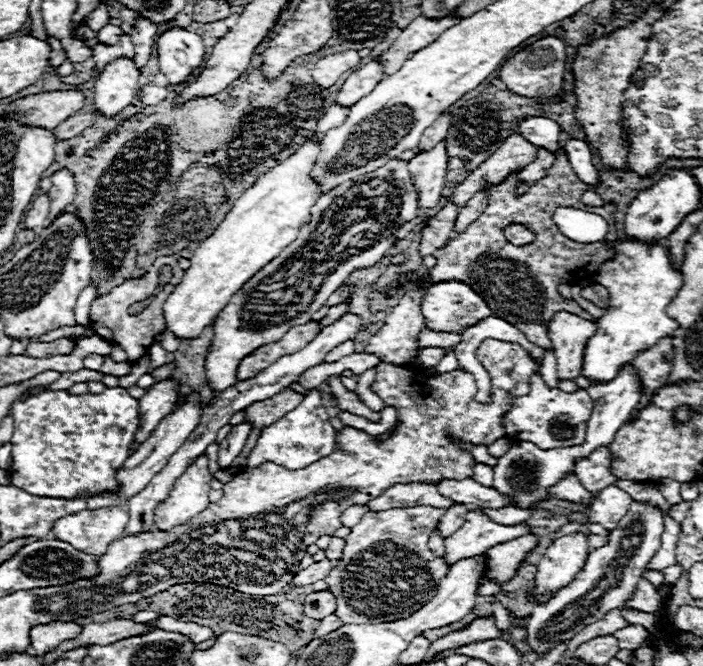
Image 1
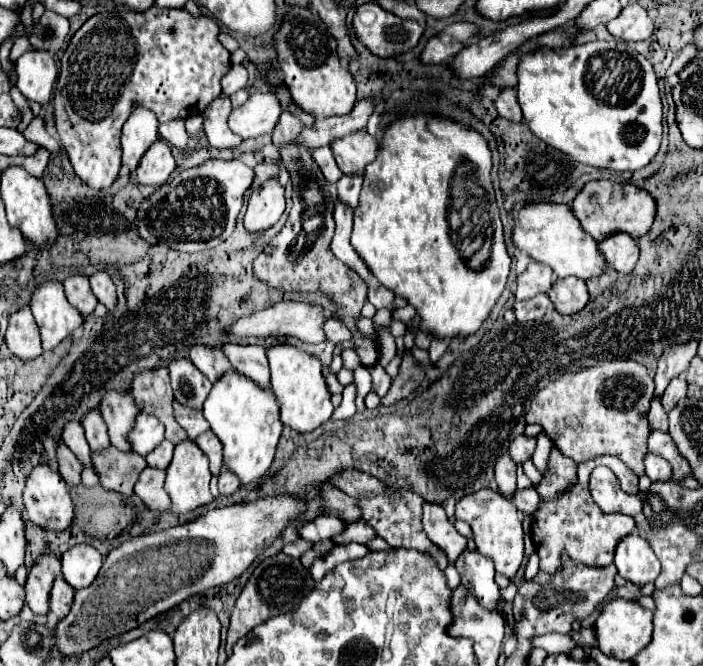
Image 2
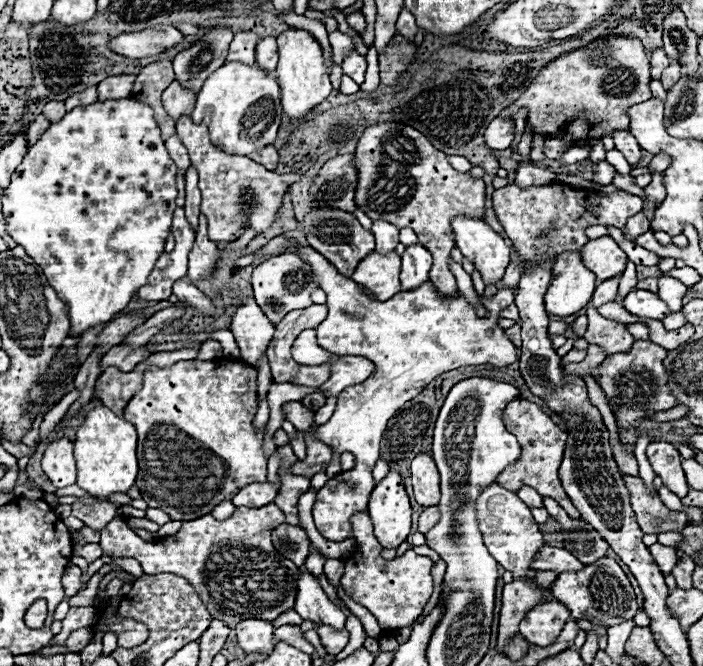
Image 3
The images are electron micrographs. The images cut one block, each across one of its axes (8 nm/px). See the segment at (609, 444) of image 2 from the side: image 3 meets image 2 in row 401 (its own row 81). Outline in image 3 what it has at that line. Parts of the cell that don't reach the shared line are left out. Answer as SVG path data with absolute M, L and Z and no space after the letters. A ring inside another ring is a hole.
M598 38L586 48L572 54L564 54L540 70L532 86L510 106L500 112L502 120L514 120L514 112L526 108L526 128L532 136L564 138L566 142L580 144L612 136L616 150L624 154L628 164L634 168L642 154L636 138L628 132L628 116L624 110L636 102L646 102L652 98L650 92L650 60L644 46L636 38ZM620 130L620 132L618 132Z

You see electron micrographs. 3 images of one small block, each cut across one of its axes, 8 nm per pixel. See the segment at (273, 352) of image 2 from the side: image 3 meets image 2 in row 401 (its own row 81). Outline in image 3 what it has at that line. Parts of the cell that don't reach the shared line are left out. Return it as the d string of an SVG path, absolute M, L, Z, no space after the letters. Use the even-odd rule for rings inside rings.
M290 28L278 36L278 54L280 54L280 62L276 66L276 76L282 88L280 100L284 114L290 120L302 120L314 106L324 102L332 92L332 84L324 66L320 44L310 36L310 32Z

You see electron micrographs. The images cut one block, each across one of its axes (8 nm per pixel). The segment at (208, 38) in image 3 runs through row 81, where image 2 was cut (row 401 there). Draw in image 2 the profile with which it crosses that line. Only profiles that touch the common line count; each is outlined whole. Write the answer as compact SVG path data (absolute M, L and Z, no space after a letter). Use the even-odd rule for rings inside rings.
M174 360L170 364L170 378L174 398L184 406L202 410L212 390L212 382L190 360Z

